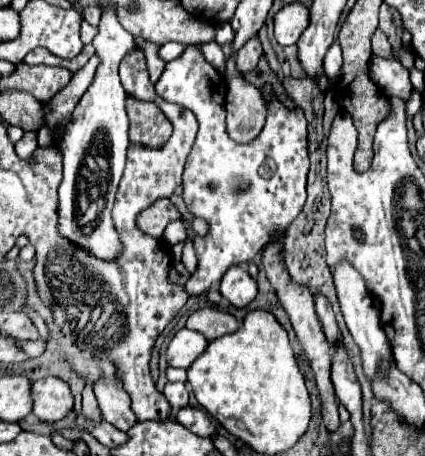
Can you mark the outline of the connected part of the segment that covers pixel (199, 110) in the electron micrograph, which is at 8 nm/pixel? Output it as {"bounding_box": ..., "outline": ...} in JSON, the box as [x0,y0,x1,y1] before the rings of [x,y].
{"bounding_box":[154,43,308,297],"outline":[[[202,43],[188,45],[178,59],[166,63],[166,69],[164,69],[162,77],[158,79],[158,83],[156,83],[154,87],[156,87],[156,93],[158,93],[162,99],[190,109],[190,111],[198,117],[198,123],[202,123],[202,133],[198,135],[198,141],[194,143],[192,153],[188,155],[188,161],[186,161],[186,167],[184,167],[184,175],[182,175],[182,199],[184,199],[188,211],[190,211],[194,217],[202,217],[202,219],[208,223],[208,233],[206,233],[206,235],[196,235],[196,237],[192,237],[192,243],[194,243],[194,249],[196,249],[196,257],[198,257],[198,265],[196,265],[196,271],[192,273],[192,277],[190,277],[190,279],[186,281],[186,285],[184,285],[184,291],[186,291],[190,297],[192,297],[192,295],[202,295],[206,289],[210,289],[212,283],[216,283],[216,281],[222,279],[224,271],[226,271],[230,265],[234,265],[234,263],[236,263],[236,265],[246,265],[246,263],[250,263],[250,261],[256,257],[256,253],[260,253],[262,247],[272,239],[272,235],[274,235],[276,231],[284,231],[284,229],[290,225],[290,221],[292,221],[292,219],[300,213],[300,209],[304,207],[304,201],[306,201],[306,175],[308,175],[308,131],[306,131],[306,125],[308,125],[308,123],[306,123],[306,117],[304,117],[304,111],[302,111],[302,109],[298,109],[298,107],[288,109],[288,107],[274,95],[272,85],[270,85],[270,83],[264,83],[264,85],[262,85],[262,97],[264,97],[264,101],[266,101],[266,123],[264,123],[264,129],[260,131],[260,135],[258,135],[256,139],[252,139],[252,141],[248,141],[248,143],[238,143],[238,141],[234,141],[234,139],[228,135],[228,131],[226,131],[226,79],[222,77],[220,71],[216,71],[216,69],[206,61],[206,57],[202,55]]]}

